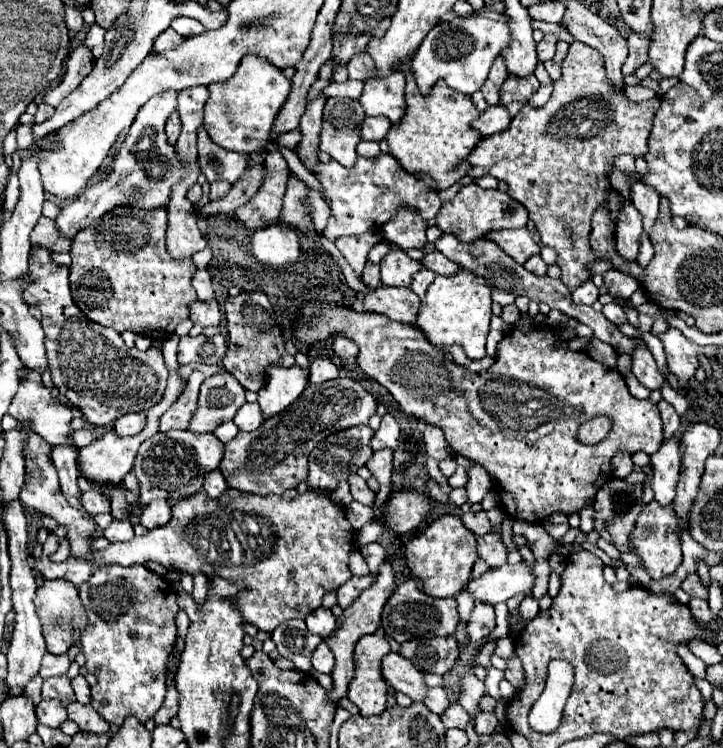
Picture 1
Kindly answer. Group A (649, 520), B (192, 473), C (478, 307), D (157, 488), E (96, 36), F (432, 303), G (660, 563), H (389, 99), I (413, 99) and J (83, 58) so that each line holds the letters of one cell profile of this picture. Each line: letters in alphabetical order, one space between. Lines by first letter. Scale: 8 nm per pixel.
A G
B D
C F
E
H
I
J

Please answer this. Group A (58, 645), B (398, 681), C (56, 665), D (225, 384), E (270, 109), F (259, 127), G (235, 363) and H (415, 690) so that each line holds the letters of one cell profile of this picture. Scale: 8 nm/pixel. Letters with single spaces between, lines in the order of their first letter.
A
B H
C
D
E F
G

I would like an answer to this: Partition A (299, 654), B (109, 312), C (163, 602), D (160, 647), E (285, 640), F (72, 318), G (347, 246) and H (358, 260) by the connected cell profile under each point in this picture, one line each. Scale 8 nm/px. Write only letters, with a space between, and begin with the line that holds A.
A E
B
C D
F
G H

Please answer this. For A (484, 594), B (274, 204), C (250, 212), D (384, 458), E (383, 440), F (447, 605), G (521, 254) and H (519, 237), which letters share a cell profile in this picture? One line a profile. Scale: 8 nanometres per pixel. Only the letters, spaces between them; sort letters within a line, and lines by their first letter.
A
B C
D
E
F
G H

